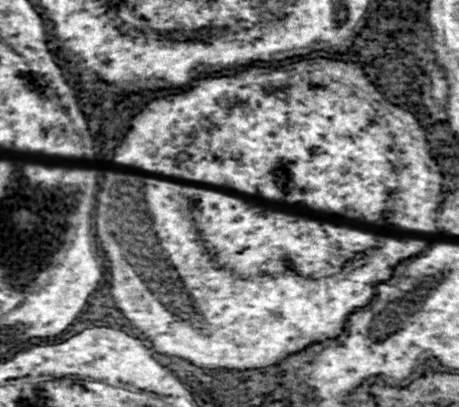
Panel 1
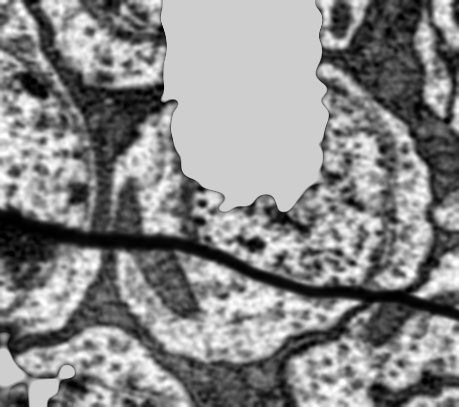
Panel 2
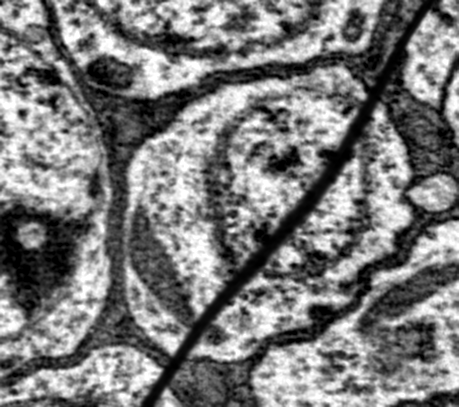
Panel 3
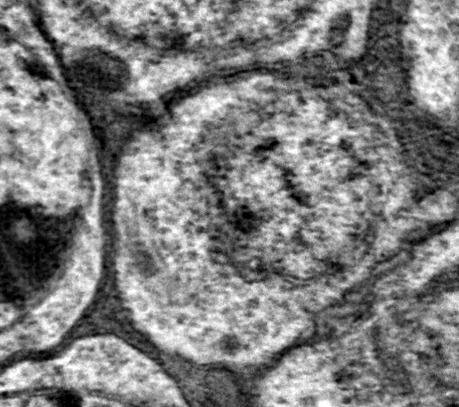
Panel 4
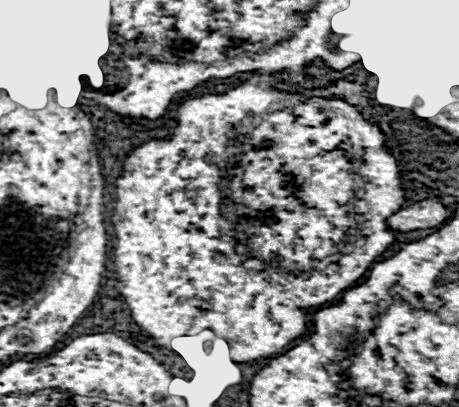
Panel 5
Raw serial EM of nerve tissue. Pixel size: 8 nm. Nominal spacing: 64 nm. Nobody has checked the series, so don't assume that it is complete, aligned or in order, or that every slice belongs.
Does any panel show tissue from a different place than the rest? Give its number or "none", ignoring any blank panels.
none

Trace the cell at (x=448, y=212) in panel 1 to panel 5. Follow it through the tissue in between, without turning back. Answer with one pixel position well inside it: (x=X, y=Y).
(x=429, y=213)

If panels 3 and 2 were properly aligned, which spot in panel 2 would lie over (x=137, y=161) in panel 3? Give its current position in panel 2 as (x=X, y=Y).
(x=124, y=171)

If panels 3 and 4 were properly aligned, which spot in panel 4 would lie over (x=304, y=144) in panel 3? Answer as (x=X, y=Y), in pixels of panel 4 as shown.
(x=288, y=134)

